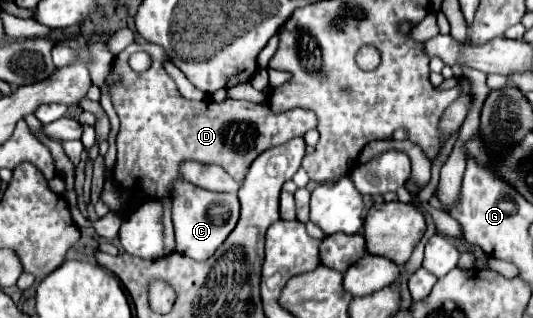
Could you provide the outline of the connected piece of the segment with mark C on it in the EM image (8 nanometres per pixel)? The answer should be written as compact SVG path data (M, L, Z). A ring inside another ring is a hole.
M174 181L172 189L172 223L176 231L176 251L196 261L206 261L224 243L230 231L236 227L240 215L240 203L234 193L214 193L200 187L192 187L186 181Z

